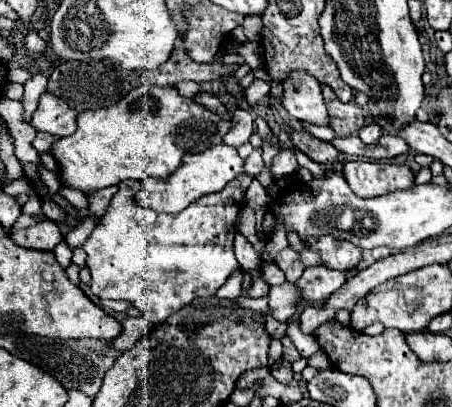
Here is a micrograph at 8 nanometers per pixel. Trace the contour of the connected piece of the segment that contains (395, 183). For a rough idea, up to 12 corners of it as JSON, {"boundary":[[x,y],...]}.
{"boundary":[[352,161],[344,179],[360,197],[414,185],[406,165]]}

